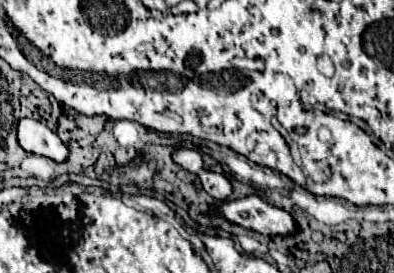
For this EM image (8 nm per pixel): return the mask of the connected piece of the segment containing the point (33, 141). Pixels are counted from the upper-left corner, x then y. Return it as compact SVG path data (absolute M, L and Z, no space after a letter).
M22 119L18 123L18 143L24 151L48 157L56 163L64 163L68 159L68 147L54 131L36 119Z

